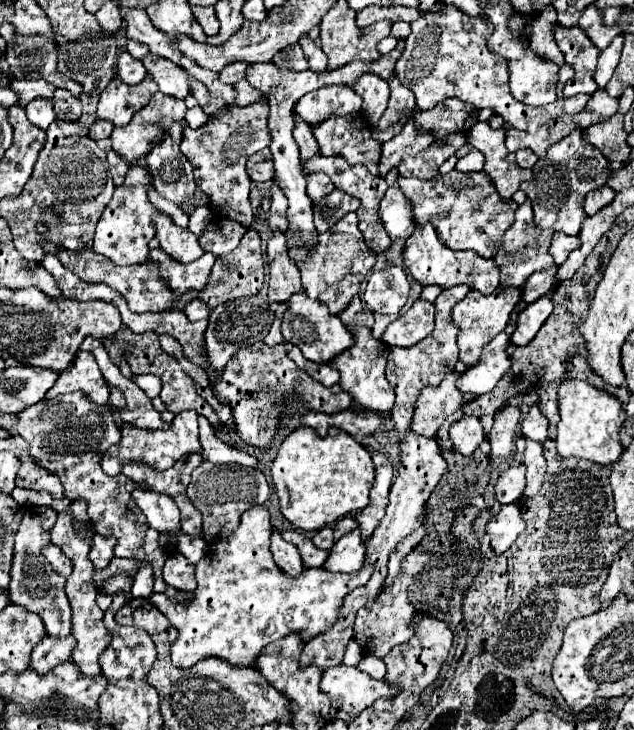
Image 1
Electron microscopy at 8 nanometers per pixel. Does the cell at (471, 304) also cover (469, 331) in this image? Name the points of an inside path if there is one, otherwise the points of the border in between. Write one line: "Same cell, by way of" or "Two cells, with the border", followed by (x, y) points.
Same cell, by way of (485, 321), (470, 332)

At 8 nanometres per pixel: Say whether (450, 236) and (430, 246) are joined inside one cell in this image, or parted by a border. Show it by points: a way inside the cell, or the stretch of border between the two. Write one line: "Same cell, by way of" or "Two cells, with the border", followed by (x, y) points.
Two cells, with the border (417, 226), (422, 228), (427, 224), (433, 225), (438, 234), (438, 239), (448, 249), (452, 249), (452, 251), (470, 250), (484, 259), (494, 258)

